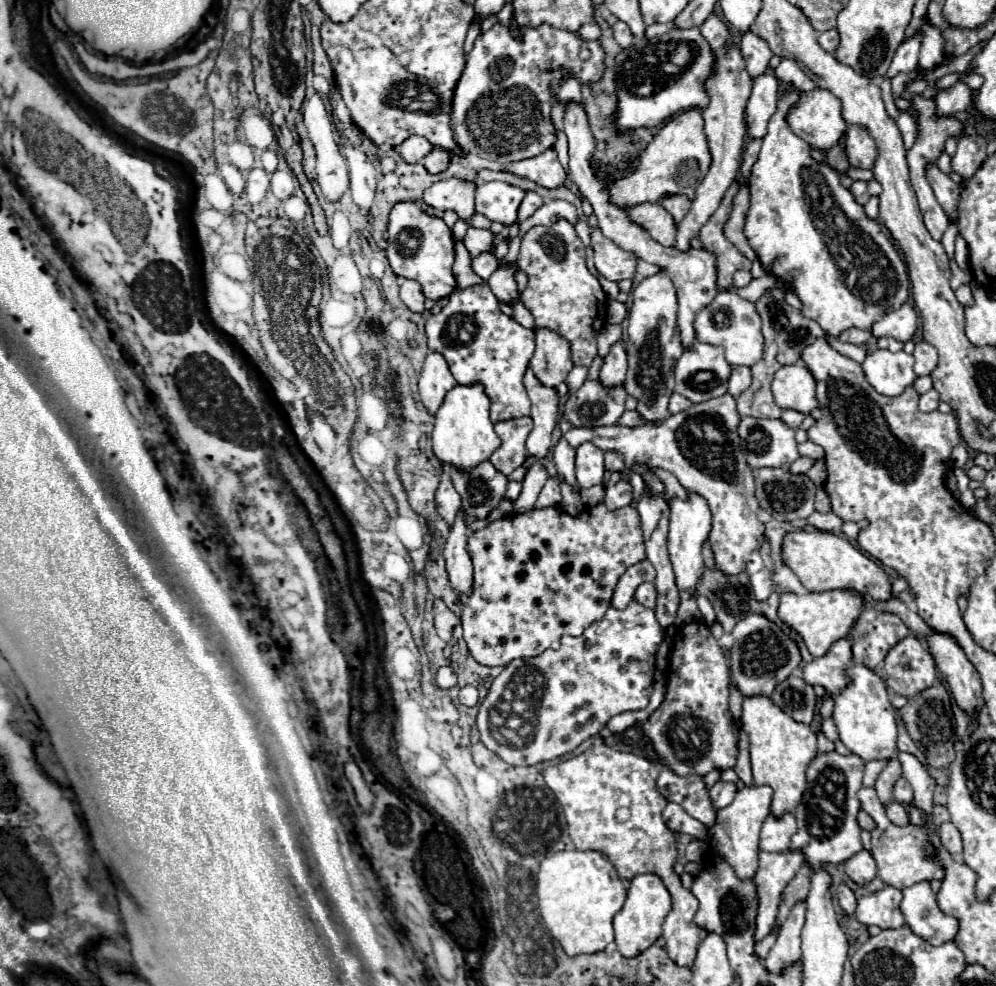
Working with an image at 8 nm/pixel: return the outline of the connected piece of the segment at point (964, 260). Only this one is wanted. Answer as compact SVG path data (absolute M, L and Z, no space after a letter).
M960 234L956 238L956 256L954 256L954 260L956 260L956 264L960 268L964 268L964 270L970 268L968 266L968 246L966 246L966 242L964 242L964 238Z

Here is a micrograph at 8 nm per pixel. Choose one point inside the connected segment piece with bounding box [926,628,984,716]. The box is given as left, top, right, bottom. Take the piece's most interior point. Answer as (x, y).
(964, 681)

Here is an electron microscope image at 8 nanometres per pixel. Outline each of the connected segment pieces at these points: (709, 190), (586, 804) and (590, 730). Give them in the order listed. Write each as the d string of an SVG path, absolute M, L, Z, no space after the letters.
M730 46L726 50L726 54L718 58L716 74L708 80L710 104L702 110L702 114L704 114L704 122L706 122L704 132L708 136L708 146L710 146L710 152L712 152L712 164L710 164L710 170L708 170L704 182L696 190L696 198L694 198L688 214L678 224L676 248L680 252L690 250L690 242L700 234L700 228L716 212L716 208L720 206L726 190L730 188L730 184L738 176L740 158L742 158L742 152L744 152L744 138L746 138L744 112L746 112L748 98L750 98L750 90L752 90L752 80L746 72L746 62L744 62L738 46Z
M594 744L580 756L560 760L544 770L544 782L558 798L560 825L568 826L570 838L578 850L596 850L610 858L622 880L652 872L662 878L670 896L672 910L664 920L664 948L680 966L692 966L700 944L700 928L694 924L698 910L696 896L682 888L680 876L674 872L678 858L676 836L662 822L662 810L668 800L656 788L658 768L654 762L632 750L616 750L612 746Z
M632 600L626 610L610 608L606 616L586 628L582 636L564 636L558 650L546 650L540 656L510 662L504 672L494 678L478 708L480 740L512 766L534 766L572 752L584 740L598 734L612 716L648 706L654 686L656 650L662 640L664 628L656 620L654 610Z

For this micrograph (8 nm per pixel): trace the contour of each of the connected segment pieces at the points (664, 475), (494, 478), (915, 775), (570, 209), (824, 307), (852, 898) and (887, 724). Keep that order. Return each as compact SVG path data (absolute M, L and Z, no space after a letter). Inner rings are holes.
M656 470L656 474L658 474L658 478L666 484L666 500L670 500L672 496L680 496L680 498L686 498L686 490L684 490L684 486L678 482L678 478L674 476L674 474L670 474L668 470Z
M490 460L480 462L468 472L450 466L450 478L462 496L462 510L470 522L488 518L492 508L504 498L508 484L506 476L500 474Z
M898 752L898 760L902 762L904 778L910 782L910 786L914 790L914 802L910 806L912 808L910 810L910 820L912 820L912 824L928 828L928 818L924 814L930 814L930 810L934 806L932 804L932 794L934 794L936 782L930 776L928 768L914 754Z
M550 200L550 202L546 202L544 206L540 206L540 210L536 210L536 212L534 212L528 220L524 220L522 224L530 230L530 228L536 226L536 224L552 226L552 224L554 224L556 220L560 220L560 218L576 224L576 220L578 220L576 208L574 208L570 202L566 202L566 200Z
M788 86L784 96L778 100L776 114L768 124L768 134L762 140L760 156L752 168L750 178L750 210L744 234L750 238L750 246L756 250L766 272L778 276L792 288L800 300L804 316L820 322L824 330L832 336L848 328L872 330L872 324L882 320L886 312L898 310L910 294L910 278L904 260L898 250L878 226L878 222L866 218L864 208L852 198L850 190L840 184L840 174L826 162L816 162L810 156L810 144L798 138L788 126L788 112L798 102L802 90ZM832 230L834 242L826 240L826 232Z
M846 884L838 886L838 902L840 902L846 916L854 916L854 912L856 912L856 894Z
M862 664L850 666L846 674L852 678L852 682L836 696L834 706L834 720L838 726L840 740L852 754L858 754L864 762L888 760L896 752L898 736L896 736L894 708L888 700L886 684L878 674L874 674L874 670Z

